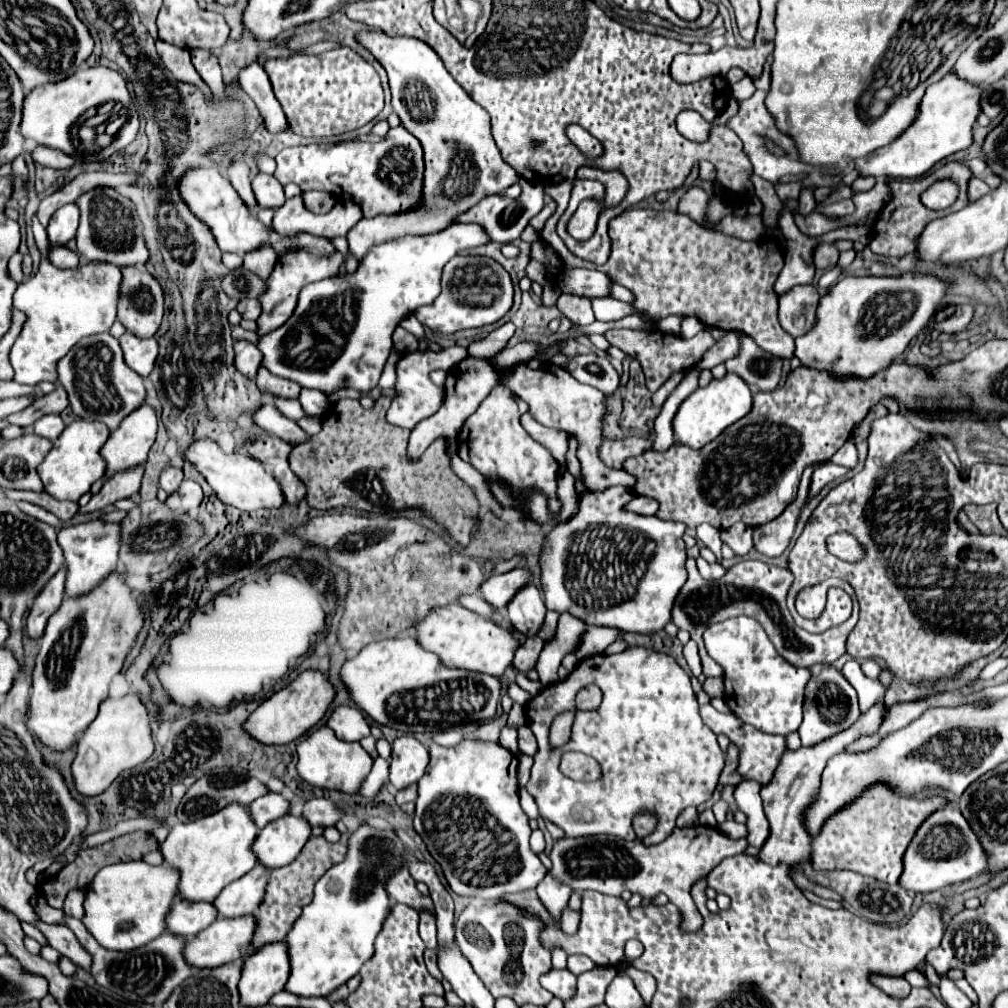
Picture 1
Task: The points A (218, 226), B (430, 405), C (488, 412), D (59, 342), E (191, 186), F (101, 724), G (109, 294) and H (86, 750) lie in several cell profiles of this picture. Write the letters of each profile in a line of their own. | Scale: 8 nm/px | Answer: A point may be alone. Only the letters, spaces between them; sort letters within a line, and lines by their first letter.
A E
B
C
D G
F H

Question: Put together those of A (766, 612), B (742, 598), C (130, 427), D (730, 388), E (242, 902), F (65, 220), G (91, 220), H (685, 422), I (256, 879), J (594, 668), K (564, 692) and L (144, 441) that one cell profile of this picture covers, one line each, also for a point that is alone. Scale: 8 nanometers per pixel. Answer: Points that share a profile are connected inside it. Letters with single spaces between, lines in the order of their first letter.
A B
C L
D H
E I
F
G
J K

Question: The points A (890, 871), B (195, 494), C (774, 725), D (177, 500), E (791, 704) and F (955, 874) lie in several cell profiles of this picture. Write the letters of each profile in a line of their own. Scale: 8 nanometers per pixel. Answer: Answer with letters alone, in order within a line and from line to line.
A
B D
C E
F

